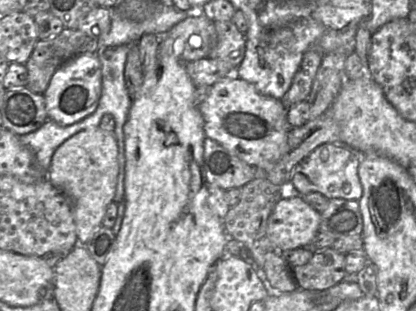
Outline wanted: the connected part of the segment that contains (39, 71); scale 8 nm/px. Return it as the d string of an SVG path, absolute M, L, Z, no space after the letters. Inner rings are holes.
M64 28L53 38L38 39L24 64L28 72L26 87L34 93L44 93L52 75L63 63L96 50L97 41L80 30Z

